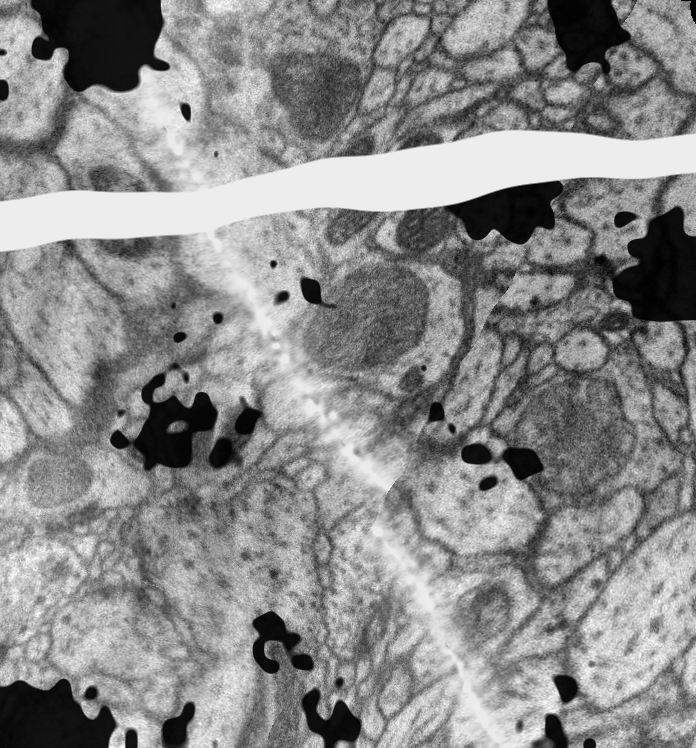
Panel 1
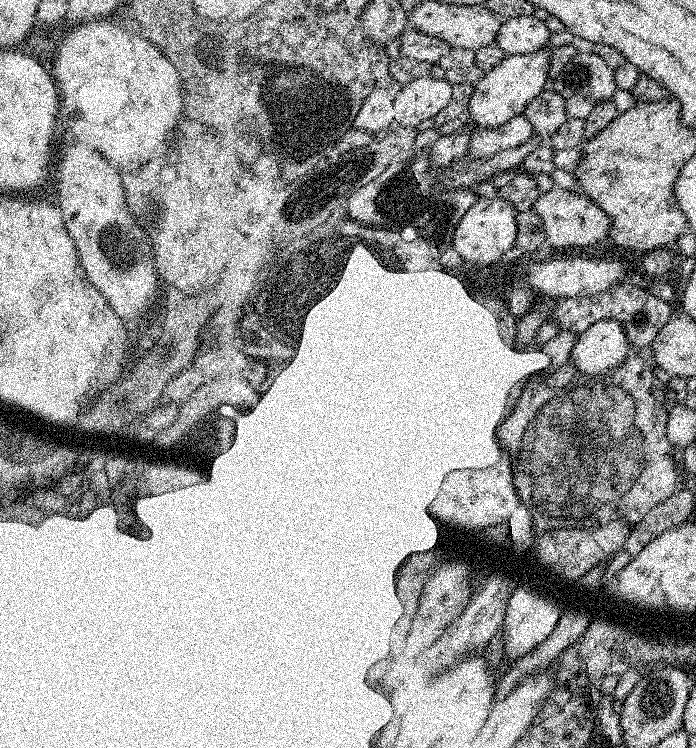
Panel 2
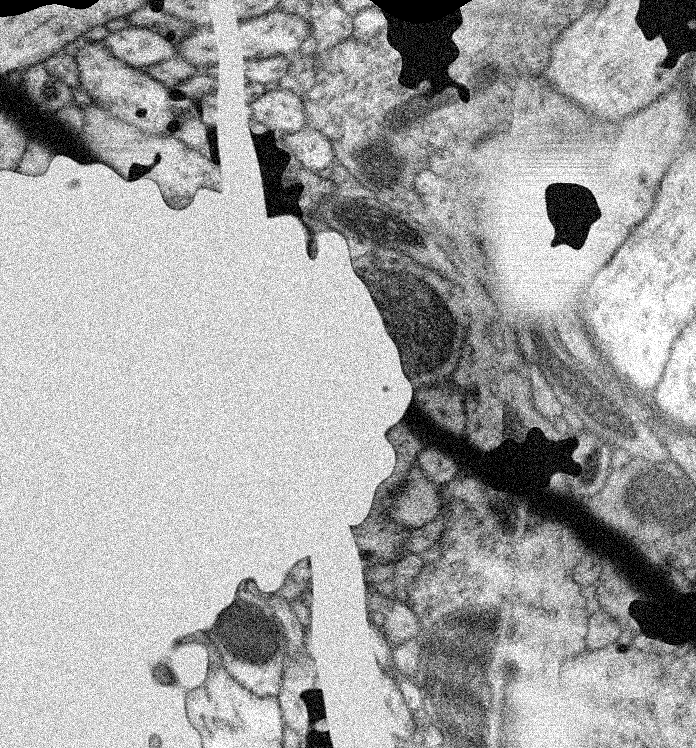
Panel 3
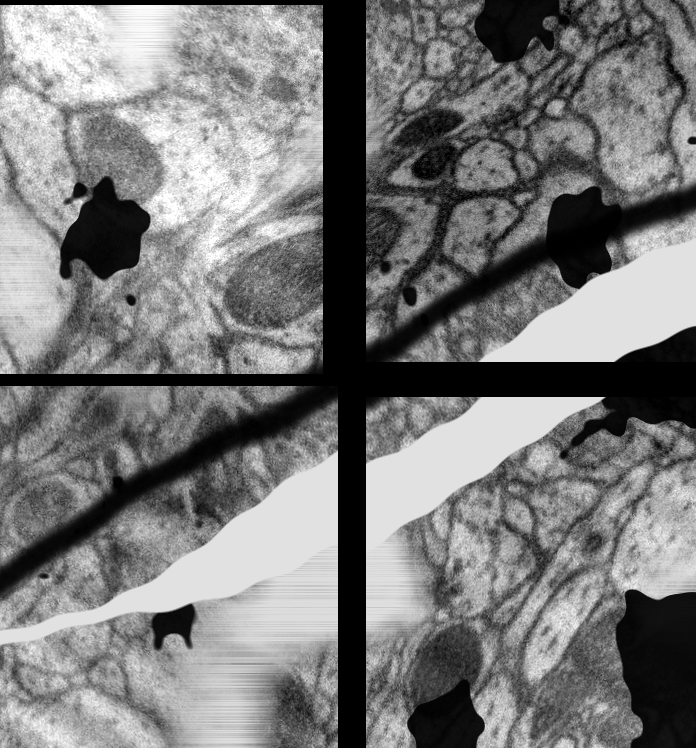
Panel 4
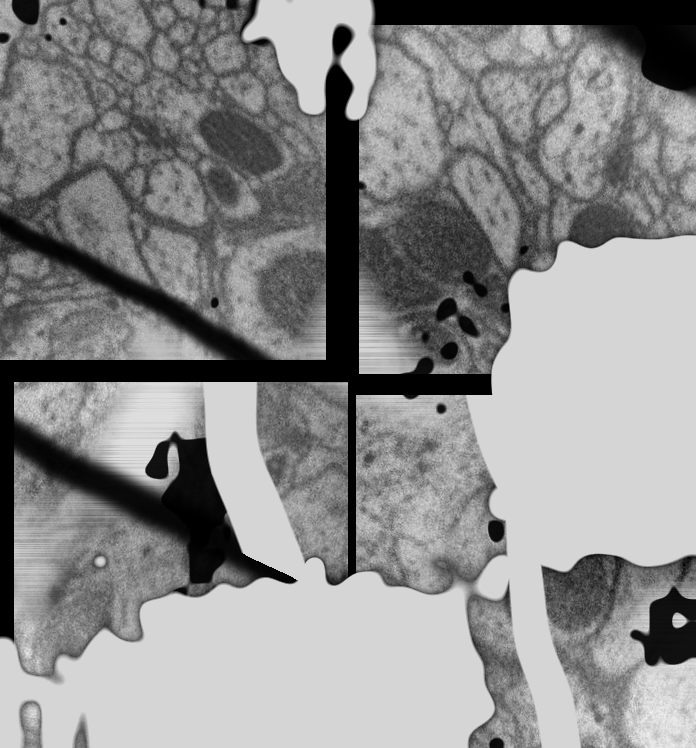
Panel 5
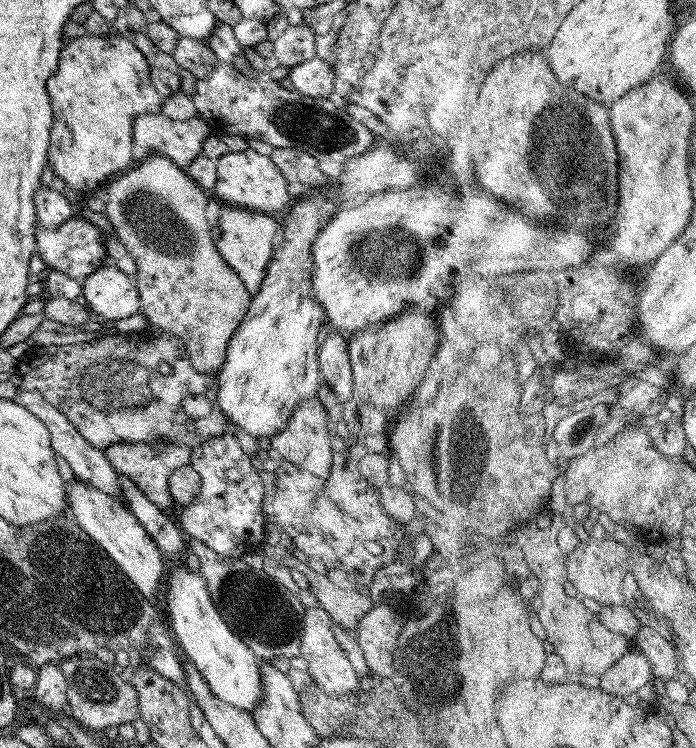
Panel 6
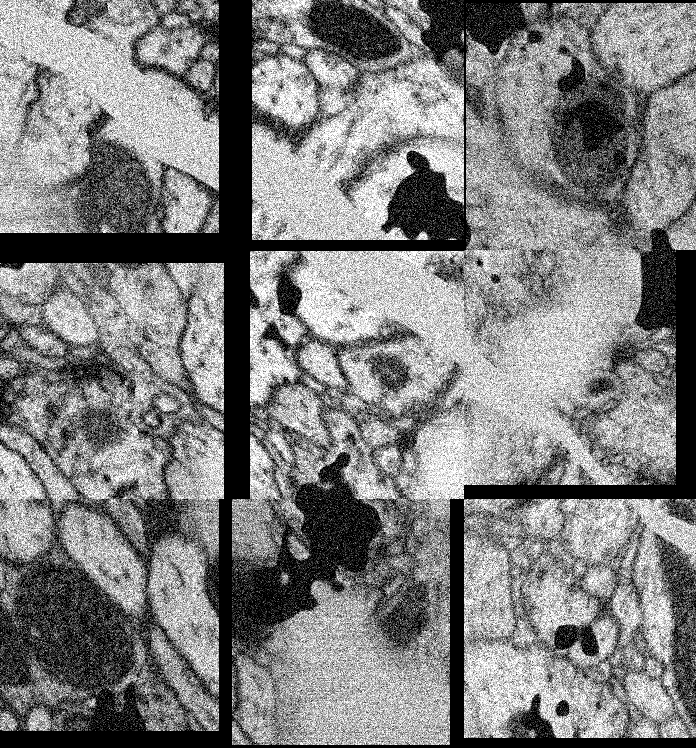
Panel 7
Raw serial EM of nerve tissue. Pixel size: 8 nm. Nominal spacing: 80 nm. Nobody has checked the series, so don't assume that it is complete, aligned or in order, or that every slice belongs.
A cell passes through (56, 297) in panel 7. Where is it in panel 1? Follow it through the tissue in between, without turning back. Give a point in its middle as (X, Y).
(582, 350)

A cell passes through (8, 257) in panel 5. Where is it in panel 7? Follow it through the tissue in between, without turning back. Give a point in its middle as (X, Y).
(48, 343)

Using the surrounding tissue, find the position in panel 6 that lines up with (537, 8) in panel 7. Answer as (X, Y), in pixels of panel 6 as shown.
(508, 38)

